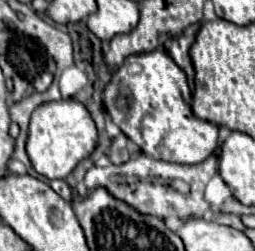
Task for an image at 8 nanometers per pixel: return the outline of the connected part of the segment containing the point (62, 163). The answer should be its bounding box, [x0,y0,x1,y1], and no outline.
[26,99,96,179]

